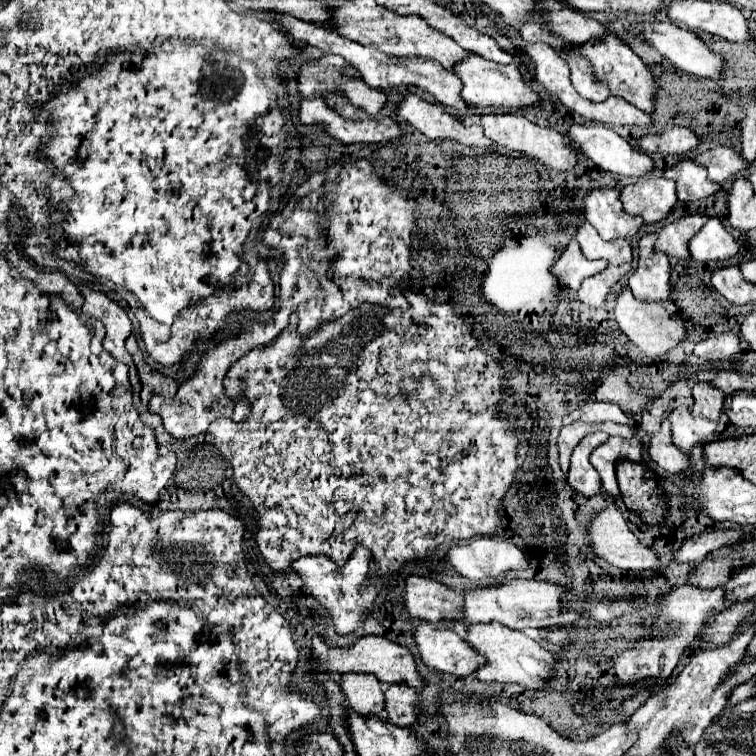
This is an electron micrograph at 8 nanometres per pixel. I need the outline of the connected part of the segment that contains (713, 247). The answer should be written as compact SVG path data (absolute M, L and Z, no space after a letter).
M709 218L701 232L691 240L689 250L693 260L711 264L733 258L739 252L739 242L727 232L719 218Z

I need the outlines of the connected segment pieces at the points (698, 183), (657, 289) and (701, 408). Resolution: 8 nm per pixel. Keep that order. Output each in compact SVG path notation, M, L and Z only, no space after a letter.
M681 160L675 164L675 168L667 168L665 178L675 180L677 196L681 202L701 200L721 190L721 186L715 186L707 180L707 168L691 160Z
M657 234L639 240L637 270L629 278L629 288L641 302L663 302L671 294L671 264L667 254L655 252L655 240Z
M697 382L693 386L693 398L695 398L695 404L691 408L693 416L719 420L723 412L723 400L725 400L725 394L721 390L713 388L709 382Z

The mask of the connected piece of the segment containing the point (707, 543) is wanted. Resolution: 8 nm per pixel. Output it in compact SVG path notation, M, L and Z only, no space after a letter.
M717 530L701 534L695 540L687 540L681 548L673 552L673 560L677 562L701 562L707 558L709 552L717 550L719 546L731 546L731 542L741 542L743 534L733 530Z

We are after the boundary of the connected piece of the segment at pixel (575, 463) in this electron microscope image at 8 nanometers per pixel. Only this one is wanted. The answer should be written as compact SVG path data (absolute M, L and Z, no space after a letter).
M595 432L587 438L583 438L583 442L575 448L575 454L571 456L571 470L569 470L569 486L579 492L581 496L595 496L601 494L601 478L599 472L593 468L593 464L589 462L589 456L595 448L599 448L603 442L607 442L609 434L605 432Z

